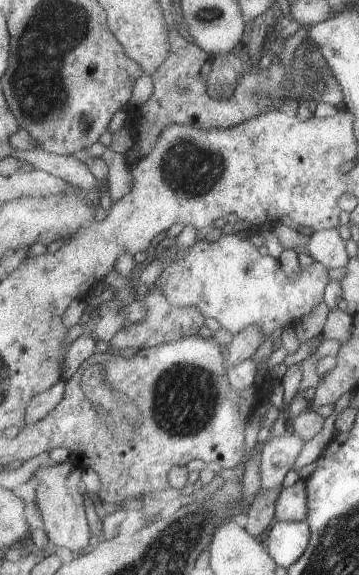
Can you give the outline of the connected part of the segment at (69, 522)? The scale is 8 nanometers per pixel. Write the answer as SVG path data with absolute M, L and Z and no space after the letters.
M71 461L64 464L43 465L34 473L38 479L36 503L42 512L45 532L50 541L57 546L68 548L73 555L83 551L91 539L87 513L85 513L85 497L81 493L82 472Z

